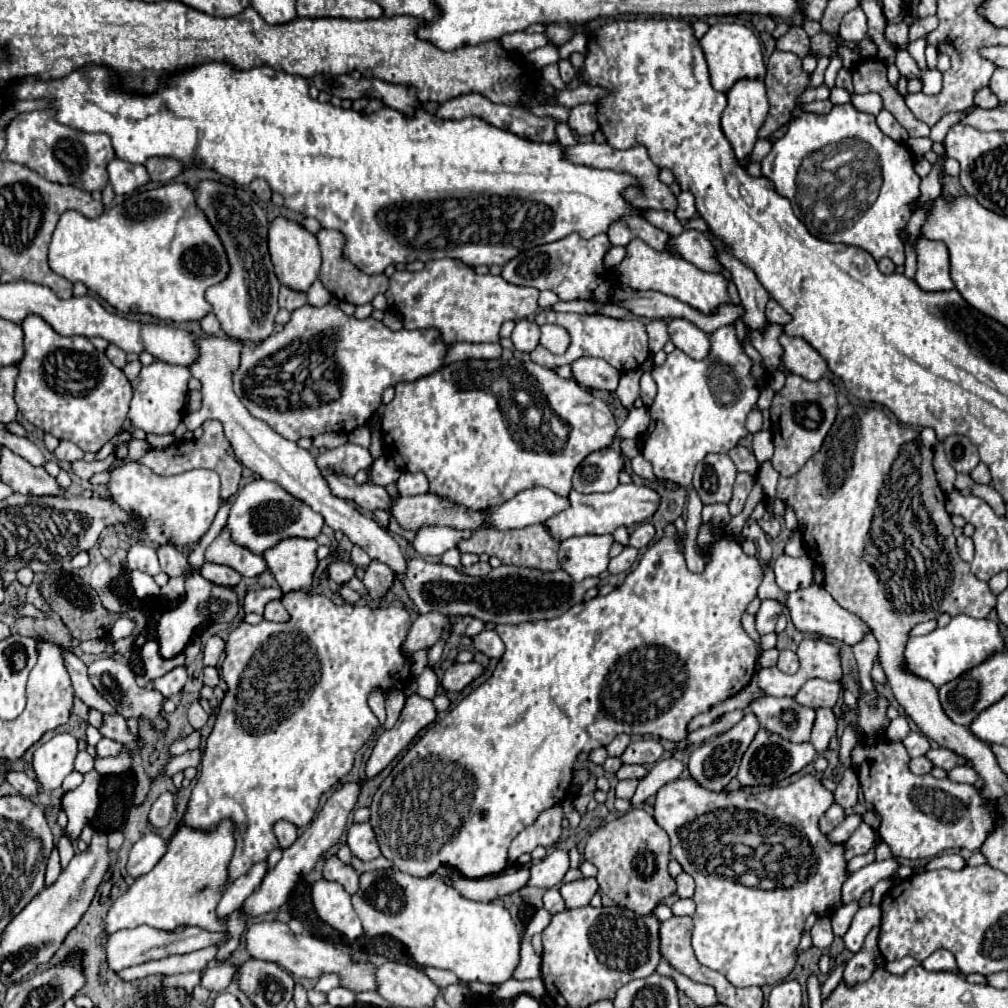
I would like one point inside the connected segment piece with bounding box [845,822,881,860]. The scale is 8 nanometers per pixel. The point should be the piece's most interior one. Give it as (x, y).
(864, 839)

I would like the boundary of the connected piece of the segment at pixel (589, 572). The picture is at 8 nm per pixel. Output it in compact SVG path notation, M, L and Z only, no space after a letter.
M585 534L573 536L561 542L559 562L561 568L575 580L585 580L589 576L599 576L607 570L609 550L613 546L611 534Z

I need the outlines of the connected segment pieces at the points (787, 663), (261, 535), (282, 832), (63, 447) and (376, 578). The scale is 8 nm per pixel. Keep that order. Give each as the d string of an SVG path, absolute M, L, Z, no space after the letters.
M781 650L779 654L779 664L777 668L785 674L795 674L799 670L799 660L797 660L797 654L793 650Z
M255 478L237 494L235 504L229 512L227 526L237 544L249 548L255 554L263 554L267 548L275 546L287 536L317 538L317 534L323 528L323 518L317 512L313 512L307 504L285 492L277 482Z
M279 820L279 822L275 822L273 830L275 830L275 836L277 836L281 848L287 848L287 846L291 846L297 840L297 828L291 822Z
M69 440L59 442L59 446L55 448L53 454L55 454L57 460L67 460L67 462L75 462L75 460L81 460L85 456L85 452L77 444L73 444Z
M371 560L371 564L365 570L363 586L367 588L371 598L383 598L393 580L395 580L395 574L387 564L383 564L379 560Z

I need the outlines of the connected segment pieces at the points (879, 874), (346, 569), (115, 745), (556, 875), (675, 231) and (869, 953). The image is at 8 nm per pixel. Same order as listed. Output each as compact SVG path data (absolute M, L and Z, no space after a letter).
M889 858L883 862L873 862L853 874L849 874L849 878L843 884L843 904L851 902L851 900L861 900L861 896L871 890L879 880L889 880L893 876L897 876L899 870L899 862L897 858Z
M335 560L335 562L329 566L329 578L331 578L331 580L335 580L337 584L347 582L353 574L355 574L355 570L353 570L353 566L351 566L349 562Z
M103 737L95 748L97 754L99 754L99 757L103 758L119 754L119 750L121 750L121 744L119 744L119 742L115 742L115 740Z
M555 850L547 854L543 860L535 862L529 870L531 870L529 886L553 888L561 882L561 878L569 870L569 854L565 850Z
M647 210L643 214L643 218L647 218L653 226L657 226L659 230L671 234L671 236L679 236L683 234L683 224L677 220L677 216L673 212L663 212L663 210Z
M873 928L865 938L863 950L853 954L853 958L847 962L845 974L843 974L843 982L847 986L855 986L855 984L867 982L869 976L873 974L873 970L875 970L873 960L879 954L879 950L877 950L877 934L879 934L879 928Z

